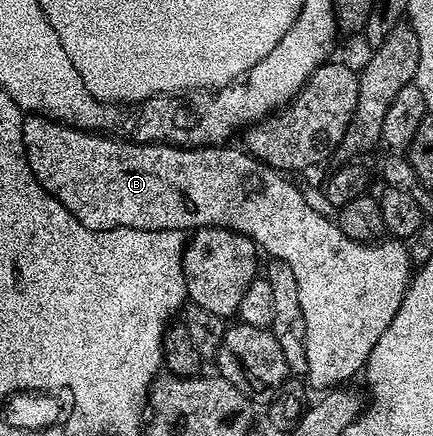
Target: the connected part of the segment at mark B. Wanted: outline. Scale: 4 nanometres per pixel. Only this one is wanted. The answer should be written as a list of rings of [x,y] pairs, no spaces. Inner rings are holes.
[[[28,115],[23,121],[23,145],[27,165],[47,193],[81,226],[89,230],[136,228],[137,230],[177,230],[228,228],[248,236],[268,257],[289,262],[297,277],[301,314],[305,314],[306,379],[323,386],[339,386],[367,367],[367,359],[381,334],[393,322],[411,282],[413,265],[408,249],[387,238],[382,242],[359,244],[339,228],[334,219],[326,220],[290,184],[284,173],[247,155],[242,147],[176,148],[174,144],[136,144],[111,134],[84,132],[68,128],[44,116]]]

